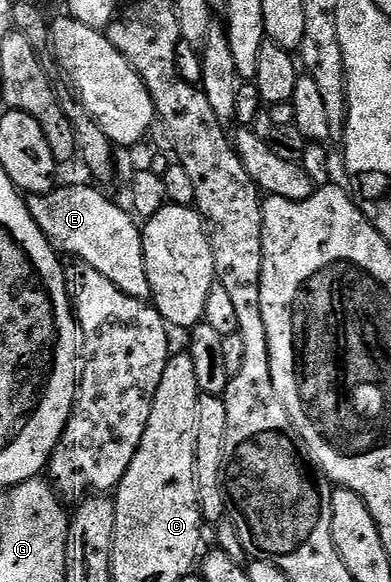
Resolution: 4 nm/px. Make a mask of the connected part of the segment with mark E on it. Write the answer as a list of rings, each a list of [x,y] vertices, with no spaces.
[[[69,185],[66,189],[54,187],[50,193],[30,196],[27,204],[35,223],[58,254],[66,258],[78,257],[78,262],[90,265],[99,275],[111,279],[128,297],[145,299],[150,296],[141,229],[128,212],[125,214],[103,194],[85,185]]]

